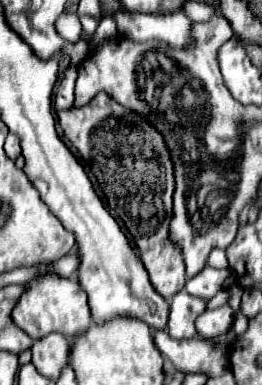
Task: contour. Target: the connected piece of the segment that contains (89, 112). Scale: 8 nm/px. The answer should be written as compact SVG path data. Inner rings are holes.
M106 92L96 94L96 98L86 106L60 110L58 122L70 144L78 150L94 174L110 210L120 216L126 230L130 232L150 274L152 286L166 300L174 298L174 294L178 294L186 284L186 272L182 254L168 238L174 172L166 142L148 120L144 120L140 114L124 110Z

